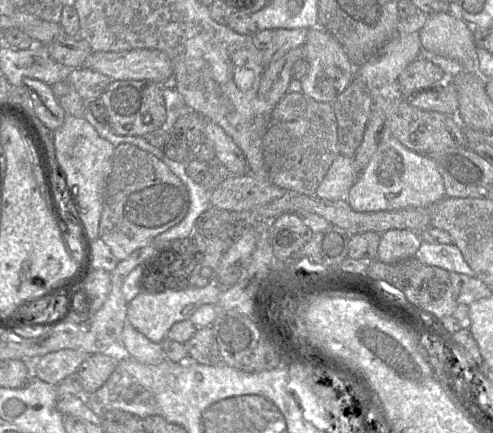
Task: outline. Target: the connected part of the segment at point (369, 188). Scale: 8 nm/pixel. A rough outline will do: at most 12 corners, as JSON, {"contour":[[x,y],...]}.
{"contour":[[388,135],[348,191],[356,212],[444,197],[435,161]]}

